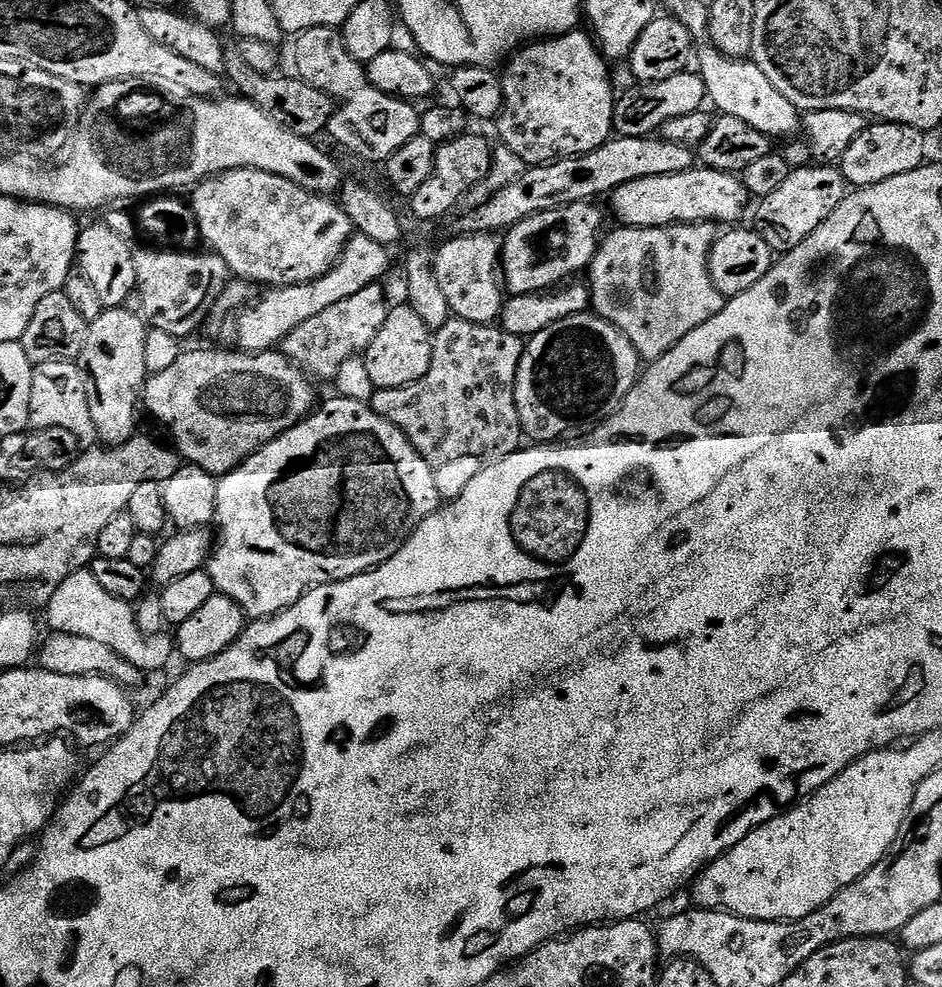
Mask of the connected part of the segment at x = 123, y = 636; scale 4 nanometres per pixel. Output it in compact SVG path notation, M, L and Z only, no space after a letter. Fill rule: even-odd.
M88 568L76 571L58 586L44 609L44 615L53 633L80 636L106 644L144 674L162 669L175 653L175 643L169 635L145 635L137 624L133 605L108 594Z

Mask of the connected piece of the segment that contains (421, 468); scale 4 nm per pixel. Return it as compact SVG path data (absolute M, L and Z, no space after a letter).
M339 394L333 397L333 400L328 400L325 404L323 401L311 416L307 416L305 420L301 420L266 446L262 446L239 468L219 477L216 481L218 486L216 524L218 529L220 528L220 536L218 532L218 543L213 547L212 555L208 558L206 571L210 574L217 593L238 602L245 617L252 620L267 620L269 616L277 616L279 612L284 612L320 584L345 580L384 564L390 558L394 558L398 550L402 550L402 546L412 537L416 527L426 518L433 516L442 506L438 485L434 482L435 467L426 463L422 454L414 450L414 446L408 441L403 430L391 424L385 416L377 414L363 400L351 400Z

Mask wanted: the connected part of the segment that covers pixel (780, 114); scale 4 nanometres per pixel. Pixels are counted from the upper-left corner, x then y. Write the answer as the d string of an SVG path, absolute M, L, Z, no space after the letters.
M705 46L699 49L700 68L698 74L704 79L708 91L708 100L717 113L734 118L742 118L762 134L779 138L799 133L802 128L802 113L790 103L778 90L774 90L774 82L762 74L762 70L754 62L745 62L740 58L729 58L716 48Z

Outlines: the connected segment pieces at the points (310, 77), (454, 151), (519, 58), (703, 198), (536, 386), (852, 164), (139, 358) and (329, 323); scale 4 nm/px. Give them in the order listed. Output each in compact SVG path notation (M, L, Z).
M318 26L299 33L296 40L295 75L323 92L329 92L342 102L342 110L328 120L329 137L333 136L344 148L349 148L364 160L387 162L394 150L406 146L410 138L420 135L420 112L415 103L387 96L368 80L365 65L346 50L340 28Z
M465 134L454 138L454 142L439 145L434 158L434 170L430 178L410 197L412 212L420 220L440 220L471 188L476 188L487 181L492 169L493 145L488 145L484 136Z
M577 30L575 32L567 32L565 36L553 36L545 39L543 42L529 43L527 46L519 49L507 61L507 64L509 63L508 69L502 72L502 79L504 81L504 111L500 113L494 127L500 131L499 143L511 152L518 154L521 165L535 166L538 164L550 164L553 160L568 160L572 156L590 154L594 150L598 150L598 146L602 146L606 141L613 139L614 114L616 113L618 92L612 89L612 76L608 73L608 67L610 67L609 61L598 47L597 41L587 31L585 32Z
M703 166L691 168L682 174L658 174L654 178L626 182L612 191L611 200L619 223L629 228L669 228L671 224L709 222L732 226L743 221L740 219L750 203L748 191L739 175Z
M583 312L562 318L562 322L554 322L554 326L546 326L546 330L525 343L516 375L516 405L523 435L527 439L529 436L532 442L556 442L575 424L595 425L607 420L623 404L628 392L640 379L641 371L642 361L630 338L599 314Z
M872 122L846 146L846 154L838 162L838 167L845 181L853 189L869 188L878 182L886 182L886 178L898 178L898 174L910 174L910 170L918 170L926 163L924 156L925 133L905 124L889 124Z
M131 307L106 308L98 318L90 321L86 334L86 346L80 356L88 382L88 401L90 402L90 418L94 418L94 430L97 441L104 446L125 444L137 435L136 411L142 408L144 382L150 373L146 370L146 334L149 325L143 315L131 312Z
M380 284L366 286L366 290L358 290L358 294L350 294L350 298L302 322L302 326L285 338L282 345L284 355L293 364L298 364L313 381L335 381L338 370L342 370L342 362L363 354L370 342L374 342L374 334L382 330L382 322L386 322L390 311L388 296L382 289Z

